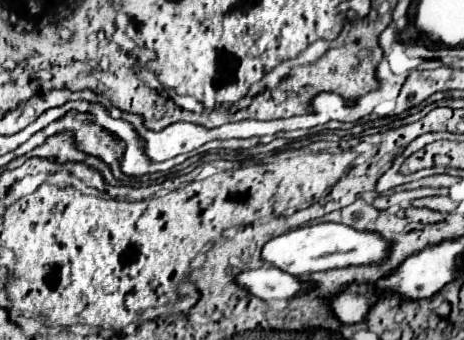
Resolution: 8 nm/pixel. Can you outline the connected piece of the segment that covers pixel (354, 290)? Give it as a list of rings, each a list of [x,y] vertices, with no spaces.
[[[357,283],[351,285],[347,291],[341,291],[331,301],[331,311],[341,319],[341,323],[359,323],[365,319],[369,305],[379,299],[373,285]]]

